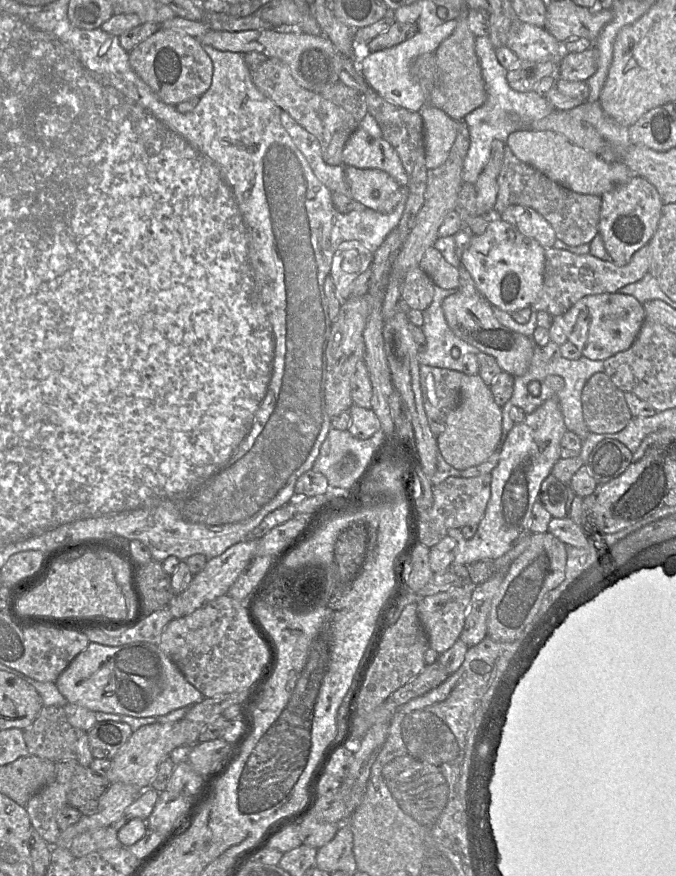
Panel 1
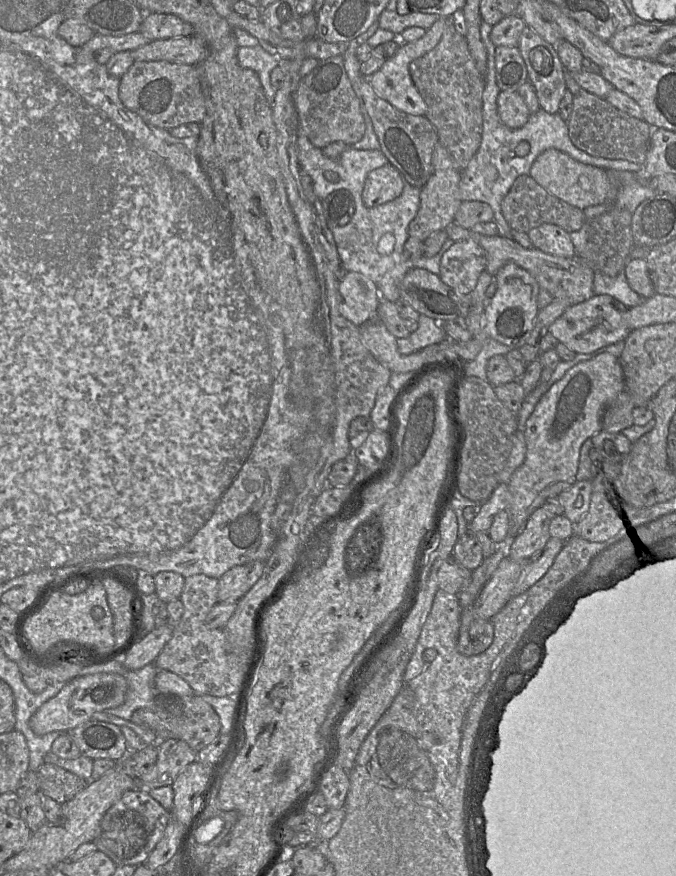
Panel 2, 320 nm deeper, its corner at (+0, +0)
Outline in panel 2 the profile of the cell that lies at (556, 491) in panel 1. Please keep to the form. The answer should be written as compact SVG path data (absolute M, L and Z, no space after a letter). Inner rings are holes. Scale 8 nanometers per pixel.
M590 480L573 482L557 495L564 515L573 524L578 523L587 513L590 504L592 484Z

